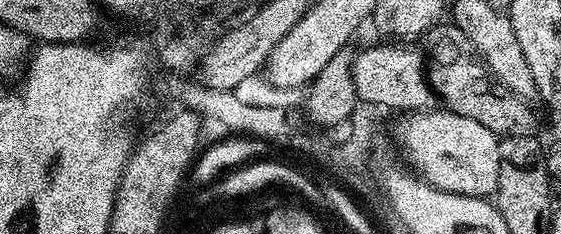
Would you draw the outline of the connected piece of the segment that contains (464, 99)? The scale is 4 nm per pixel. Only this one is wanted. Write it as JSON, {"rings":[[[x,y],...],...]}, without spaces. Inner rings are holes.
{"rings":[[[442,24],[431,28],[423,36],[424,53],[427,55],[427,77],[429,86],[433,93],[437,95],[440,105],[444,109],[451,111],[459,116],[467,116],[467,120],[476,120],[477,123],[483,124],[483,128],[491,128],[491,132],[498,136],[508,136],[511,134],[533,134],[536,131],[537,118],[533,115],[533,110],[528,101],[519,96],[515,96],[504,84],[494,78],[489,72],[481,58],[481,53],[467,40],[467,35],[452,24]]]}

